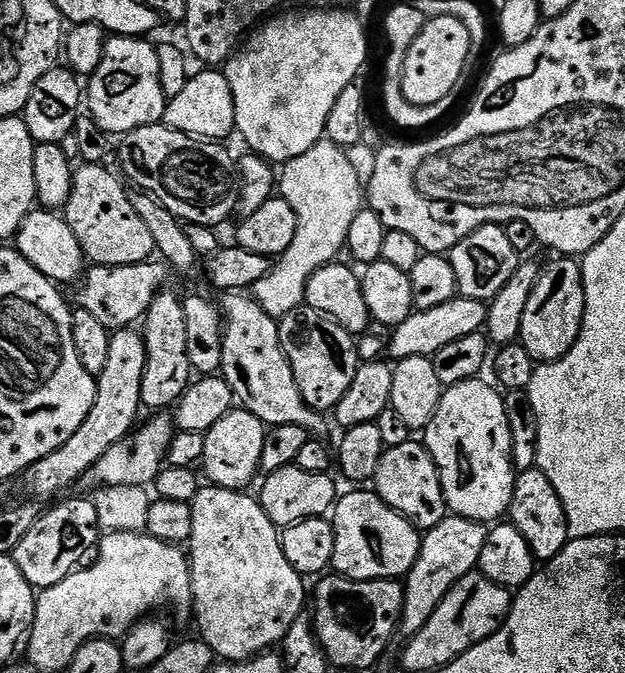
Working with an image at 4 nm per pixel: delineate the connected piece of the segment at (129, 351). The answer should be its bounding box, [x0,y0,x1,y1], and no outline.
[27,327,146,501]

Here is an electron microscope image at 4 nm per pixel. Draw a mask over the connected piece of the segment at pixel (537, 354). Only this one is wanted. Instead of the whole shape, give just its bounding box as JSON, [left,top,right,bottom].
[518,258,586,362]

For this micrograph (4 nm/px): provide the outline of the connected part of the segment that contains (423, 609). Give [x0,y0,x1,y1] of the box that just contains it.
[400,514,488,638]

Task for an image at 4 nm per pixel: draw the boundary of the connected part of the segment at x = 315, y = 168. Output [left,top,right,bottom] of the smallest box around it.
[250,138,362,318]

